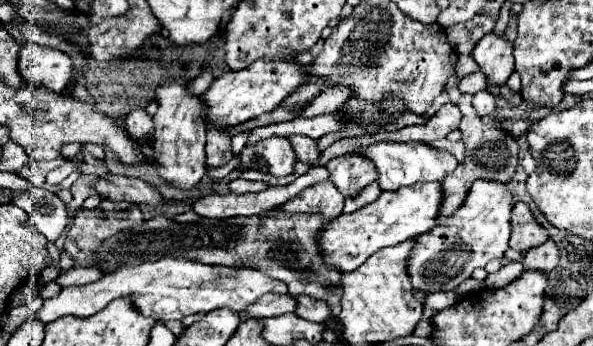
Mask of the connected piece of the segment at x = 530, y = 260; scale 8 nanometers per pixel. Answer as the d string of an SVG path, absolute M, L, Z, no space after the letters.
M546 241L542 243L540 247L528 251L524 255L524 261L522 261L522 271L540 271L540 273L550 273L556 265L558 265L558 247L554 241Z

